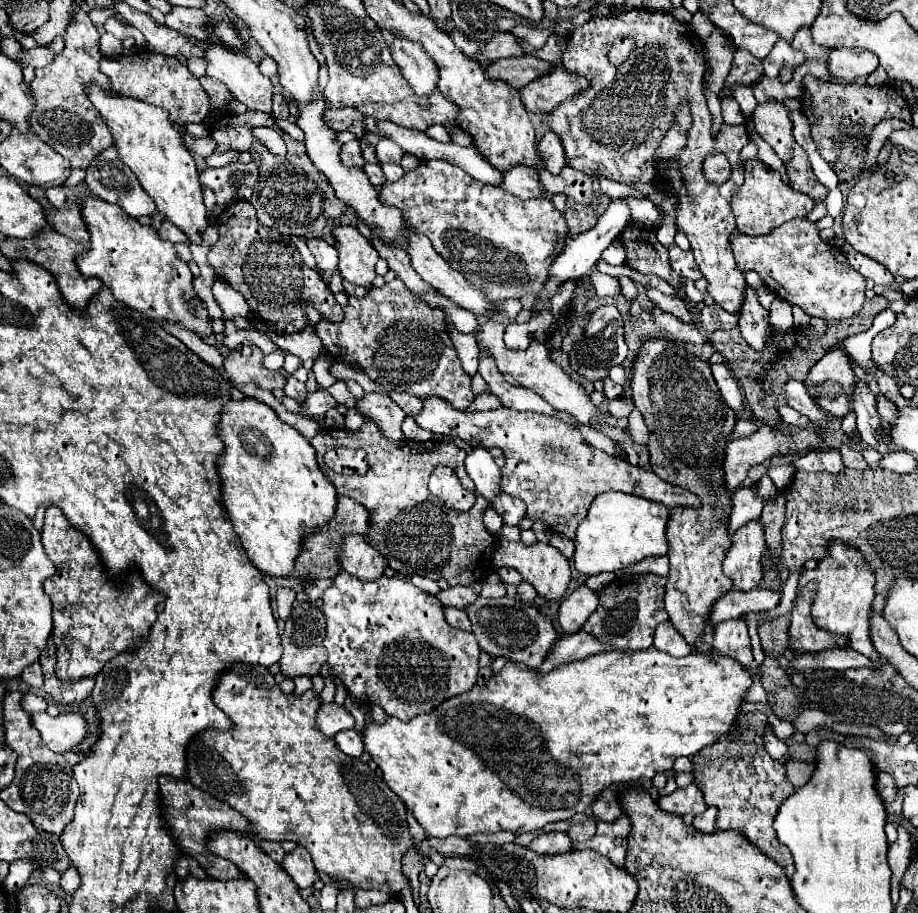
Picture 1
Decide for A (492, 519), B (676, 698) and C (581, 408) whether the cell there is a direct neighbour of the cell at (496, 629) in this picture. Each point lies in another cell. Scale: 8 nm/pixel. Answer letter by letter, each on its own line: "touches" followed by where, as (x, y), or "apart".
A: apart
B: touches (521, 665)
C: apart

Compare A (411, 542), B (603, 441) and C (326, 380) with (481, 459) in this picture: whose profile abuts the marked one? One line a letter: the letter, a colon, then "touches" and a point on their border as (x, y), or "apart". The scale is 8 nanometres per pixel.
A: touches (467, 472)
B: apart
C: apart

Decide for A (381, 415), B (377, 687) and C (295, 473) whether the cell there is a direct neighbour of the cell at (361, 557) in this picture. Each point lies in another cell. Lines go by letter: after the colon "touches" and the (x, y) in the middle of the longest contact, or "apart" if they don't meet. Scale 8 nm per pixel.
A: apart
B: touches (360, 578)
C: apart

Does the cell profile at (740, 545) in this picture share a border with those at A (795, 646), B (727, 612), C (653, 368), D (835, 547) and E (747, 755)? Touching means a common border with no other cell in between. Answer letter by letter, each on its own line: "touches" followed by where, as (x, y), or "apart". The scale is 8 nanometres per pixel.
A: apart
B: touches (744, 589)
C: touches (724, 559)
D: apart
E: apart

